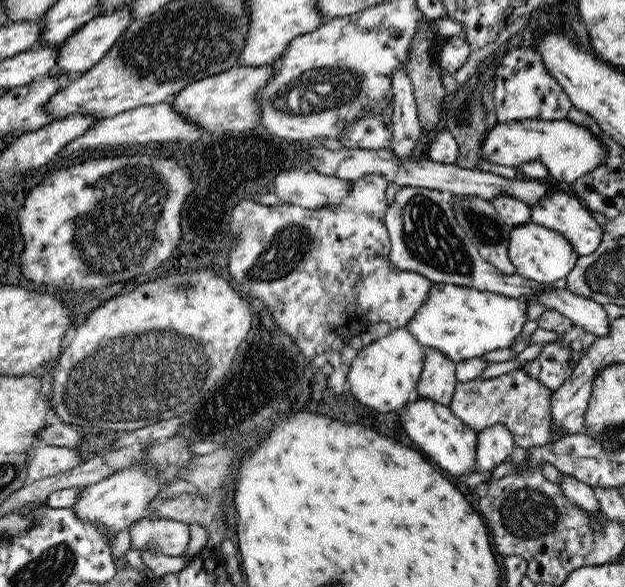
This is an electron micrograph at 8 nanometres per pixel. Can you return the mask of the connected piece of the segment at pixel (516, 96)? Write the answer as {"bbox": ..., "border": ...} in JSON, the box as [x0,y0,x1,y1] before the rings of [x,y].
{"bbox":[491,45,574,123],"border":[[[533,45],[526,48],[519,46],[502,53],[495,70],[496,78],[491,92],[498,123],[511,123],[521,119],[556,121],[567,118],[574,107],[561,84],[543,66],[543,58]]]}

